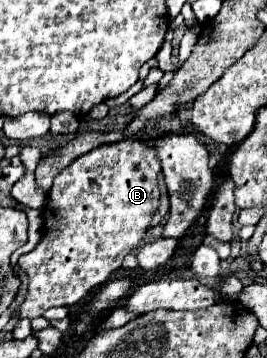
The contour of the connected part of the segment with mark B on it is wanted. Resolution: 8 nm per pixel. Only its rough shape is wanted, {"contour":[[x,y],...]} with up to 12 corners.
{"contour":[[122,139],[54,179],[18,259],[20,317],[74,305],[144,241],[156,149]]}

